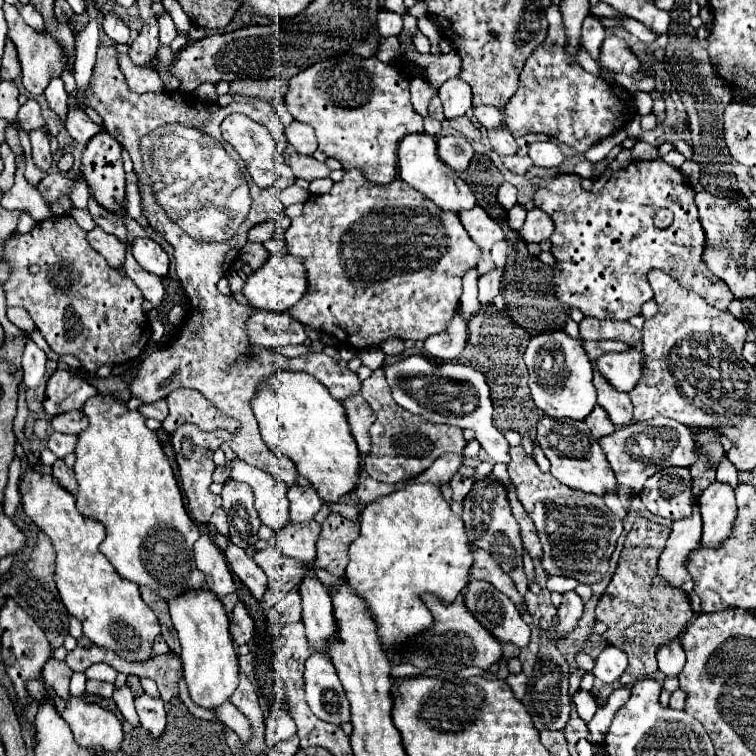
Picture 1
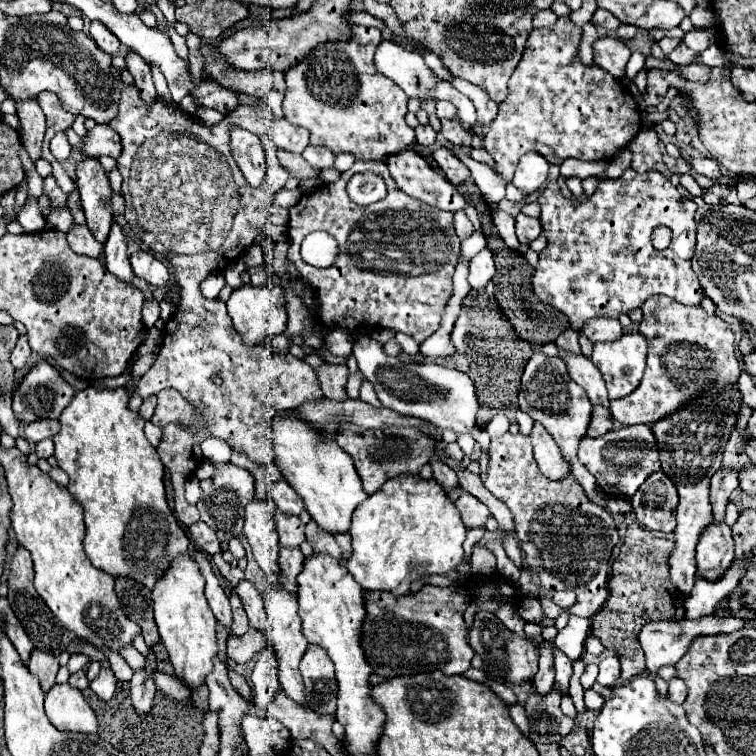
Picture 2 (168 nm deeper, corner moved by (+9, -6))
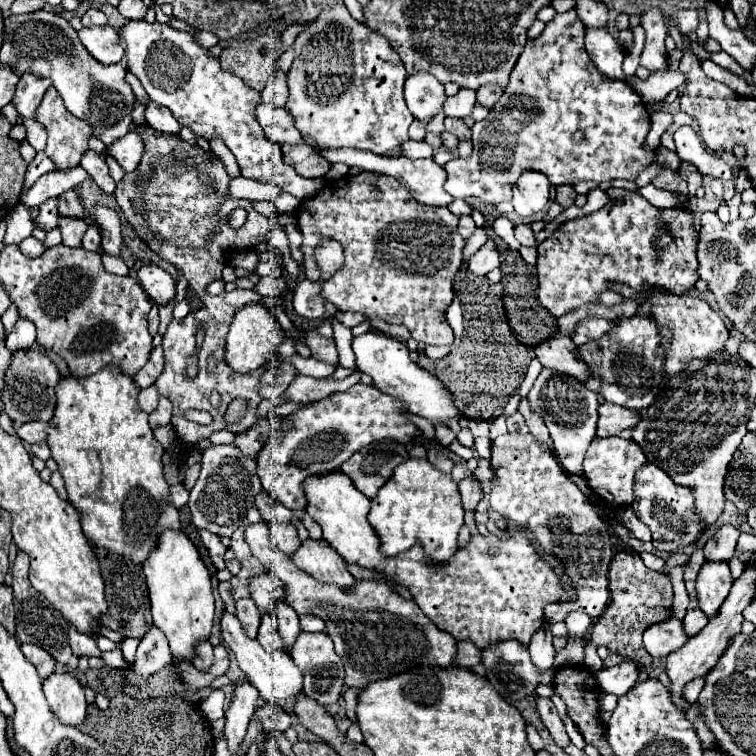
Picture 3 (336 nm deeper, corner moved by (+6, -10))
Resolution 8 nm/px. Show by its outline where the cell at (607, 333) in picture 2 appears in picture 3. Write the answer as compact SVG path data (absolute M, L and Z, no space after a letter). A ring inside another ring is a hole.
M587 318L585 322L581 322L581 326L577 326L577 336L573 336L573 342L577 346L589 344L601 336L605 336L615 324L611 320L599 320L599 318Z

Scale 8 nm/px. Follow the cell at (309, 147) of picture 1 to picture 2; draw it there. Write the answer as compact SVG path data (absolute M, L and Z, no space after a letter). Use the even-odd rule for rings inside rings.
M272 118L270 122L272 140L280 150L302 154L308 146L308 130L290 124L286 118Z

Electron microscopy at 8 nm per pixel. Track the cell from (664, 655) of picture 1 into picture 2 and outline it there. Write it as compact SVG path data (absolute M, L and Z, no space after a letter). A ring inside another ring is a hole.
M702 616L702 618L696 618L696 620L682 618L682 620L650 622L650 624L642 626L638 638L640 638L640 646L642 646L644 656L646 656L646 668L652 674L656 674L658 668L662 668L662 666L674 666L686 654L686 650L690 648L690 642L694 642L694 638L710 636L710 634L722 634L722 632L734 632L734 630L740 630L740 628L744 628L744 624L734 616L728 616L728 618Z

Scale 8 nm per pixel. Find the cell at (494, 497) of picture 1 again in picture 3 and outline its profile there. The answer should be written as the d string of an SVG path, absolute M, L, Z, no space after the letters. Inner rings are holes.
M461 480L459 482L459 492L461 492L461 498L463 498L465 512L475 512L477 504L483 498L483 490L477 484L473 484L471 480Z

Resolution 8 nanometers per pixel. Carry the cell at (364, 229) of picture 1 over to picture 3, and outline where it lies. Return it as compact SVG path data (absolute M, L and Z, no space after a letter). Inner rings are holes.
M373 172L349 174L329 186L325 186L315 198L299 204L297 226L303 234L303 264L305 276L313 282L321 280L321 272L313 258L313 248L323 236L335 238L345 250L345 266L329 280L321 282L321 296L337 306L341 312L361 312L365 318L381 318L389 324L403 324L409 328L417 342L425 344L453 344L455 334L445 318L445 310L453 300L453 280L461 268L461 250L465 240L457 232L459 218L447 208L429 208L413 200L409 190L405 190L395 178ZM371 188L381 190L381 198L371 192Z

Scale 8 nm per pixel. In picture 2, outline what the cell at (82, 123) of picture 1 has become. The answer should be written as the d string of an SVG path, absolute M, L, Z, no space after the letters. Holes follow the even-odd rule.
M94 126L88 136L84 138L84 152L88 152L90 156L112 156L118 158L118 154L122 152L122 140L118 138L116 130L110 130L110 126Z

